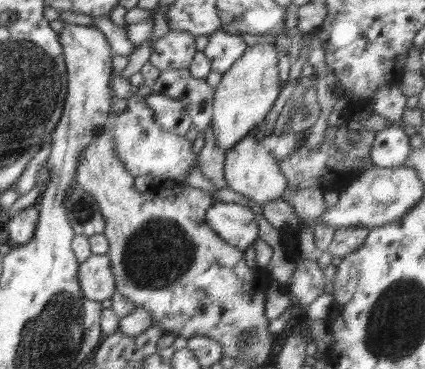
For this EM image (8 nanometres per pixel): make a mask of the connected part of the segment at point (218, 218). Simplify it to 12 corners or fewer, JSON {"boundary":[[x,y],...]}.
{"boundary":[[214,202],[205,222],[224,241],[246,251],[259,239],[253,211]]}

